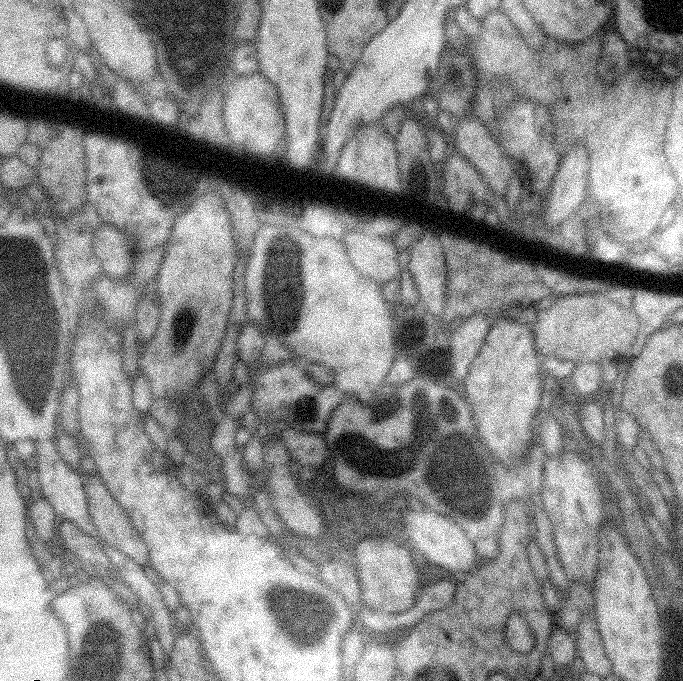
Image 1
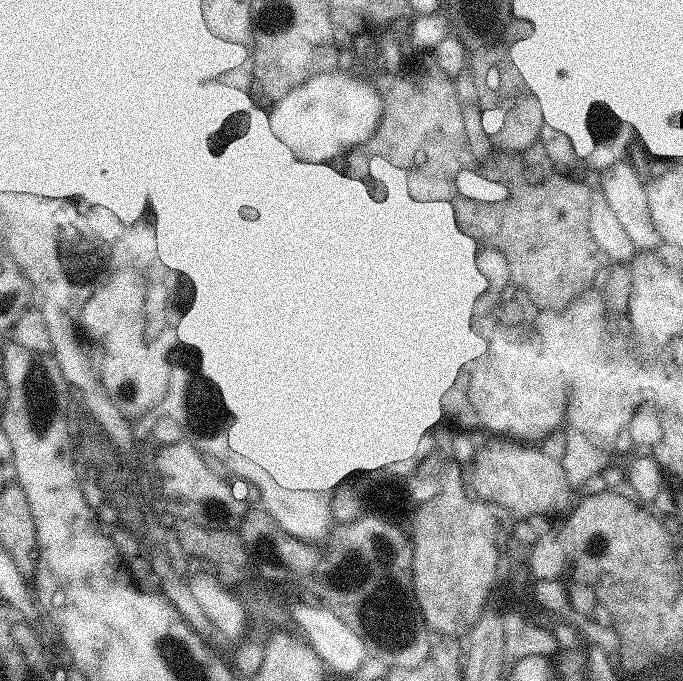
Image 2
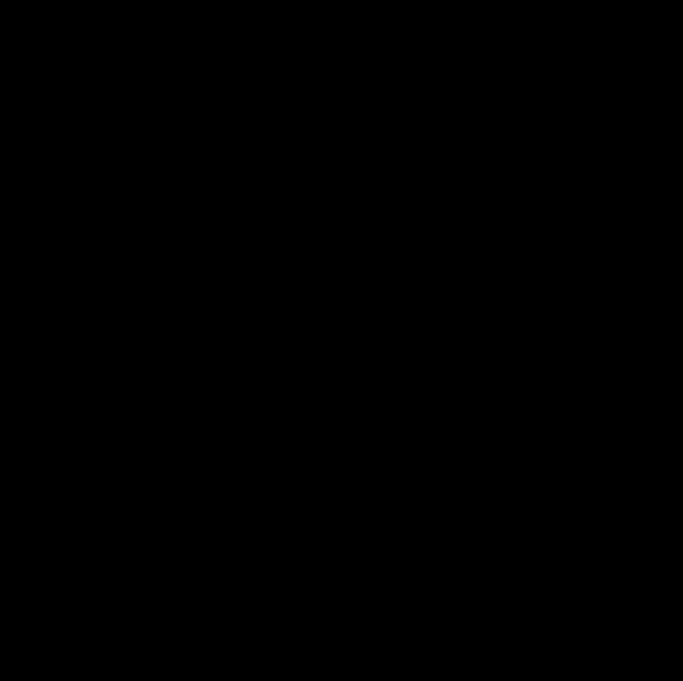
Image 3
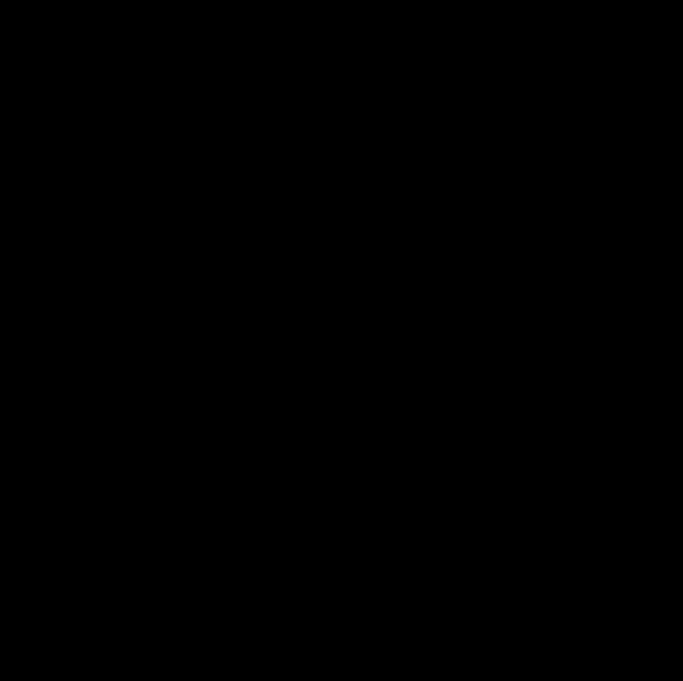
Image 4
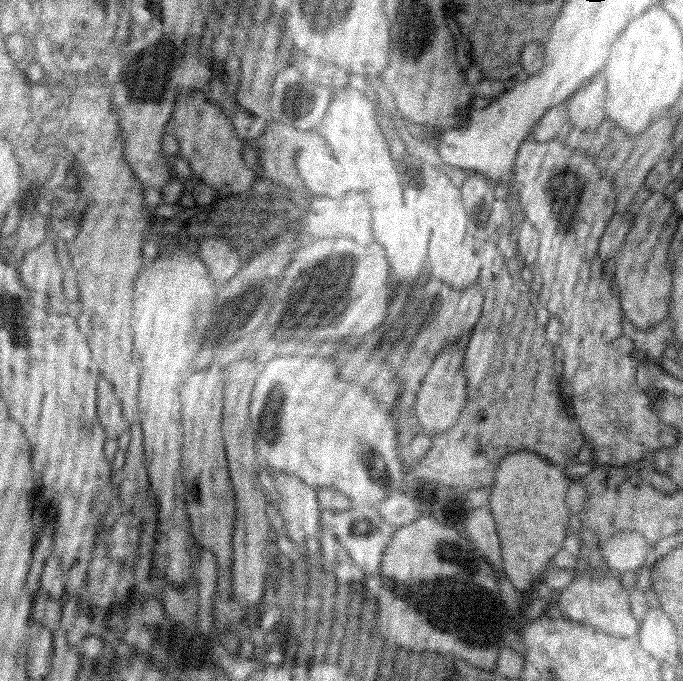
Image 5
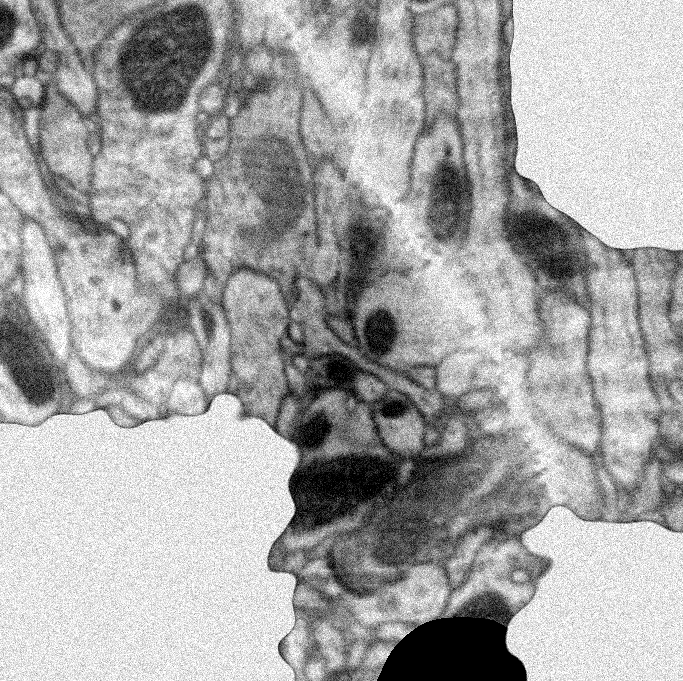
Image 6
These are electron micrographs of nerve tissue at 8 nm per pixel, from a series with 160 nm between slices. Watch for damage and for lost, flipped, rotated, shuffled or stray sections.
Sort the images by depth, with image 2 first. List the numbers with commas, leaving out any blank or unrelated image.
2, 1, 5, 6

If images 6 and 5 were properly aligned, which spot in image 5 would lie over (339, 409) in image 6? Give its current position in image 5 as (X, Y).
(434, 533)

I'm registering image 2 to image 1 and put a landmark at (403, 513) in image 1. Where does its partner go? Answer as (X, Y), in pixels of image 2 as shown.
(317, 623)

